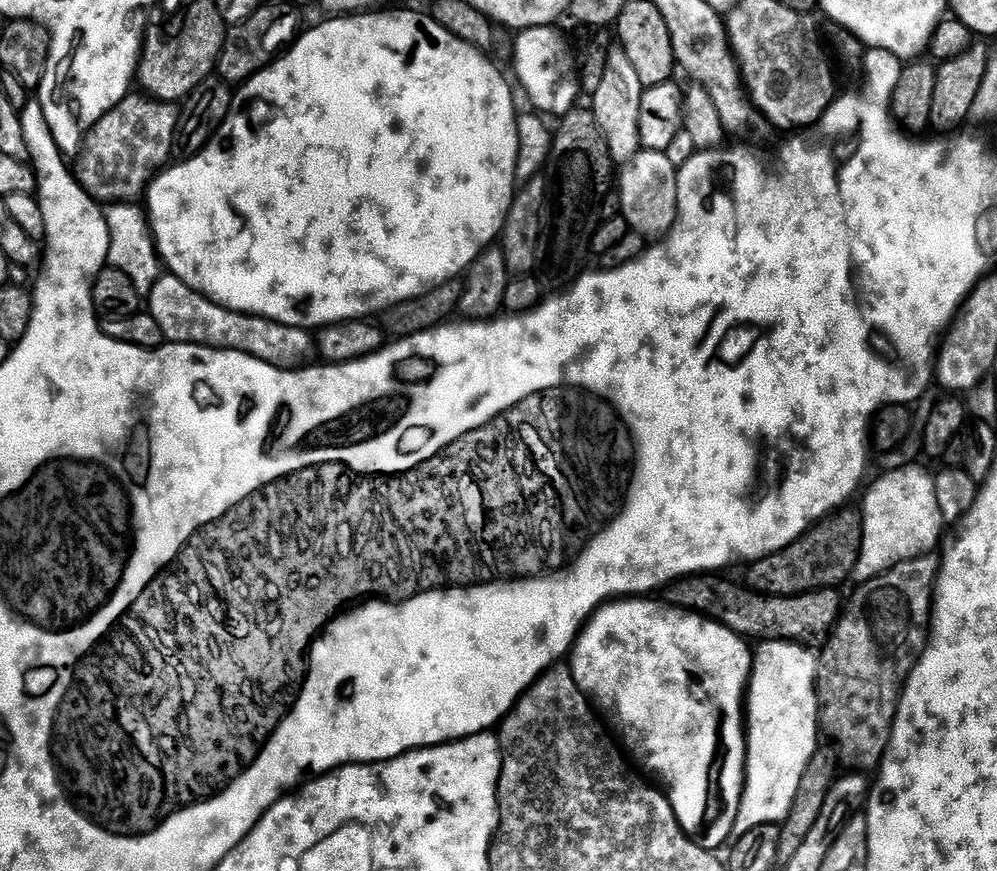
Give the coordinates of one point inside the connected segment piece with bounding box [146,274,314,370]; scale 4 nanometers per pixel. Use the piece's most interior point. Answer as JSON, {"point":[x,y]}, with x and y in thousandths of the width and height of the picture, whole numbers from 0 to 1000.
{"point":[188,364]}

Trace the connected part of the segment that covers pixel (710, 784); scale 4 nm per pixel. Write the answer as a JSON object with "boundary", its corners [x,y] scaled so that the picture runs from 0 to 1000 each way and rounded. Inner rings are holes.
{"boundary":[[[619,687],[613,691],[603,693],[582,722],[578,738],[572,745],[572,770],[576,783],[586,793],[591,805],[614,830],[616,839],[622,844],[621,853],[626,853],[625,862],[631,869],[642,873],[642,877],[650,886],[655,886],[661,899],[668,906],[671,922],[674,923],[675,935],[683,954],[693,960],[701,974],[709,978],[718,978],[722,972],[731,968],[734,960],[734,949],[740,935],[742,917],[746,910],[746,875],[748,871],[748,791],[750,778],[754,774],[754,754],[751,741],[747,731],[741,724],[729,721],[718,710],[707,710],[696,703],[686,703],[682,698],[676,698],[669,691],[663,691],[658,687]]]}

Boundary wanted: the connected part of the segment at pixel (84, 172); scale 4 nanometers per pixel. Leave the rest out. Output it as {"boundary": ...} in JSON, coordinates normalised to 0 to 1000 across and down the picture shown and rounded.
{"boundary":[[[130,108],[114,126],[105,131],[84,157],[78,170],[80,185],[74,188],[74,201],[85,220],[101,235],[109,237],[139,231],[148,219],[149,211],[170,187],[173,179],[173,160],[177,153],[179,124],[176,118],[166,115],[154,115],[147,108]]]}

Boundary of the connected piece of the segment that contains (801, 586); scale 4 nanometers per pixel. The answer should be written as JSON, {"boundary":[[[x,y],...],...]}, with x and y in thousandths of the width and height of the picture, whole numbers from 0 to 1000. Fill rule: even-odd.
{"boundary":[[[839,586],[834,591],[819,597],[805,615],[799,615],[792,627],[782,634],[766,638],[753,649],[749,674],[767,684],[803,684],[819,680],[822,675],[839,675],[855,660],[851,638],[863,639],[864,589]]]}

